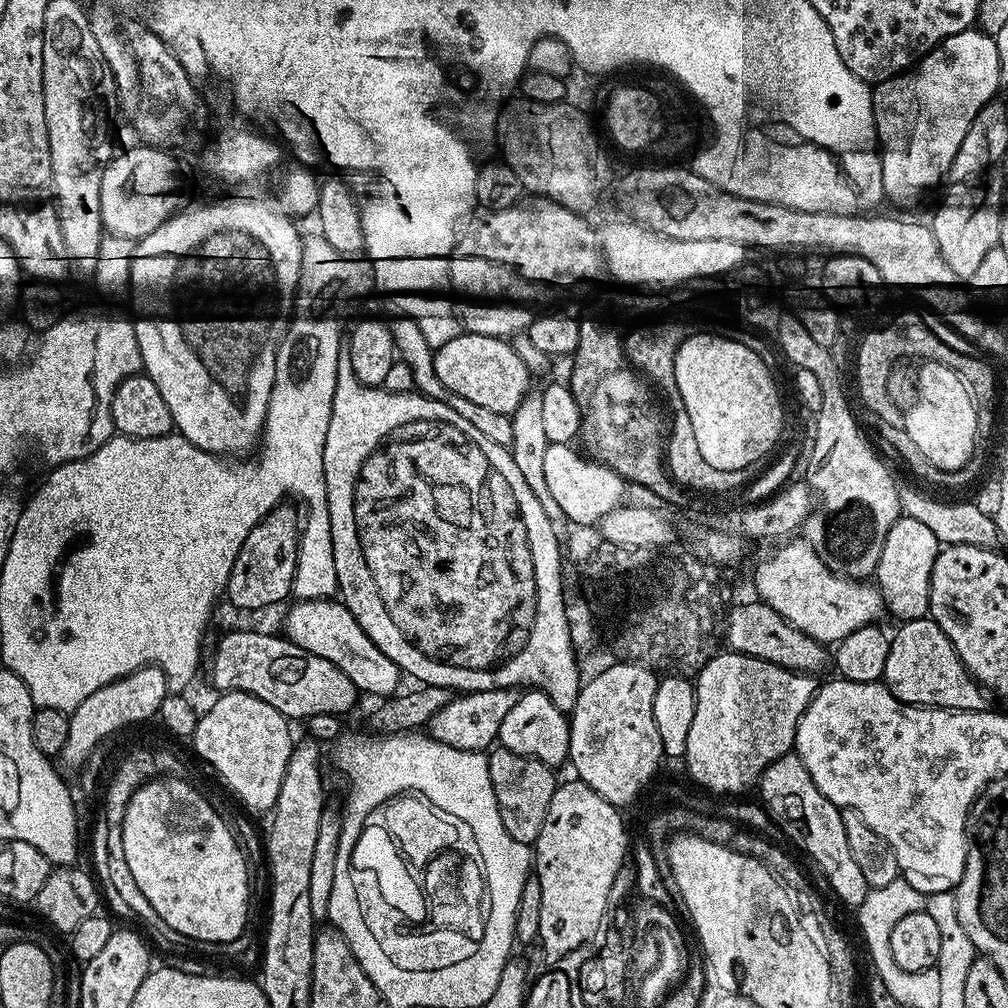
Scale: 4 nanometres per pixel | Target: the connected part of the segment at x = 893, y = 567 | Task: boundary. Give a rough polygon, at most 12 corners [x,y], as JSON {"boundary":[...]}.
{"boundary":[[918,518],[890,528],[874,580],[897,621],[929,615],[940,540]]}

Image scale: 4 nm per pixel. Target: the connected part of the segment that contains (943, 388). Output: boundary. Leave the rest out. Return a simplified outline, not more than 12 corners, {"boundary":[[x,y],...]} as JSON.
{"boundary":[[933,360],[916,372],[902,420],[935,467],[970,459],[976,407],[960,373]]}

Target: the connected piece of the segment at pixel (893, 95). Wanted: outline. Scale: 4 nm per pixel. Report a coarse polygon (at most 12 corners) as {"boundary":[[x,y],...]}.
{"boundary":[[975,27],[872,88],[884,195],[945,179],[1001,87]]}

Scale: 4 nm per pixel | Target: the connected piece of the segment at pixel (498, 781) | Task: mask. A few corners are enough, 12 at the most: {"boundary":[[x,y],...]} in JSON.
{"boundary":[[503,746],[491,795],[513,841],[539,836],[558,787],[553,765]]}

